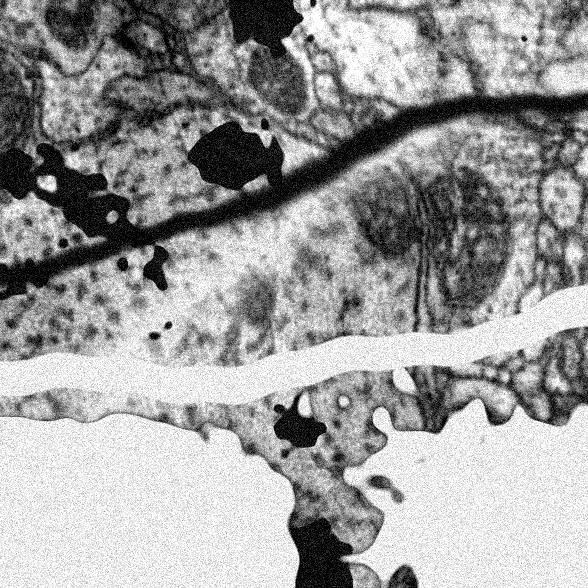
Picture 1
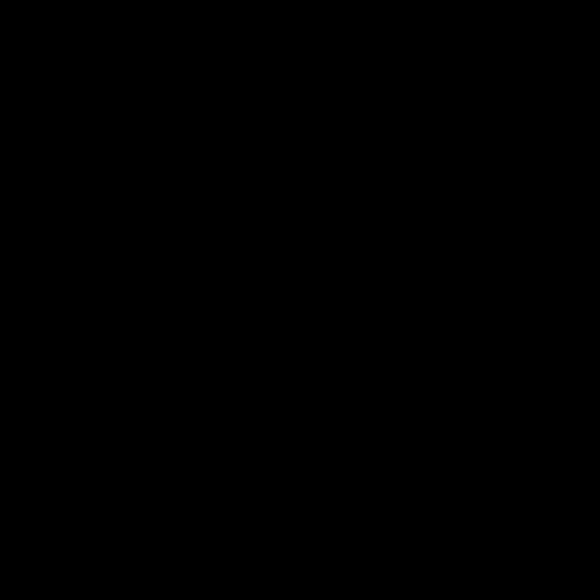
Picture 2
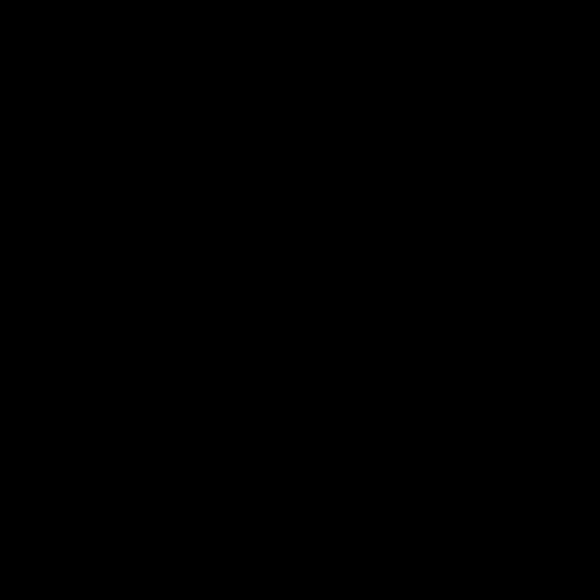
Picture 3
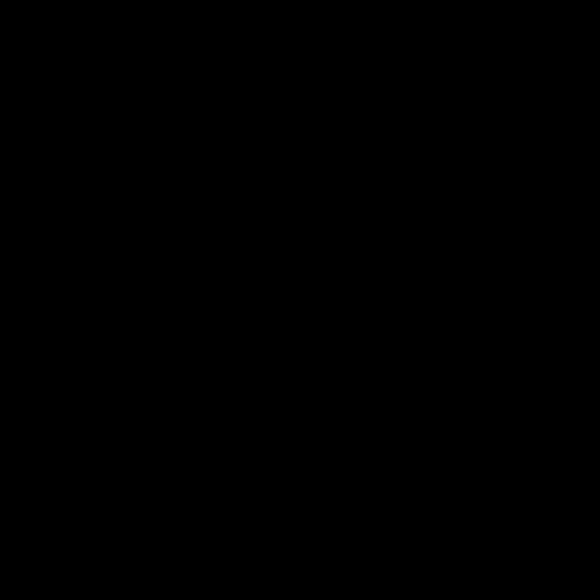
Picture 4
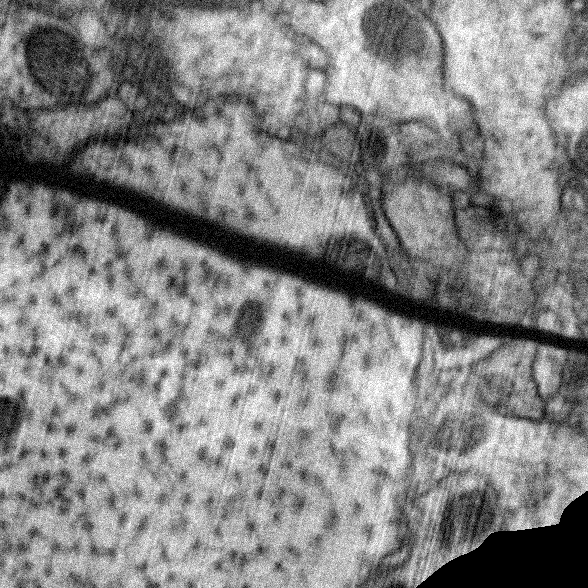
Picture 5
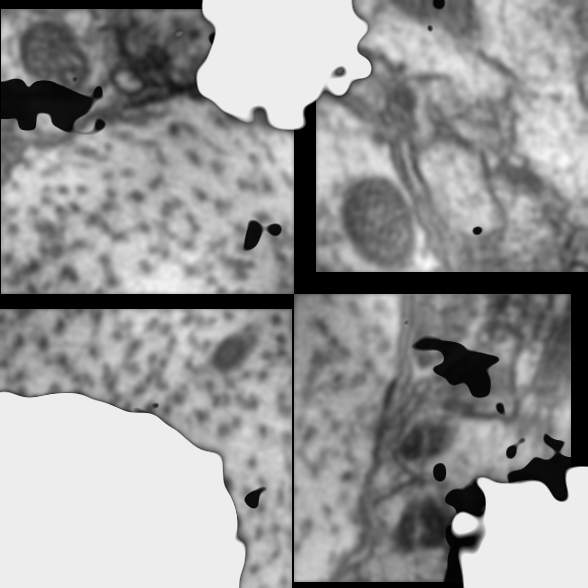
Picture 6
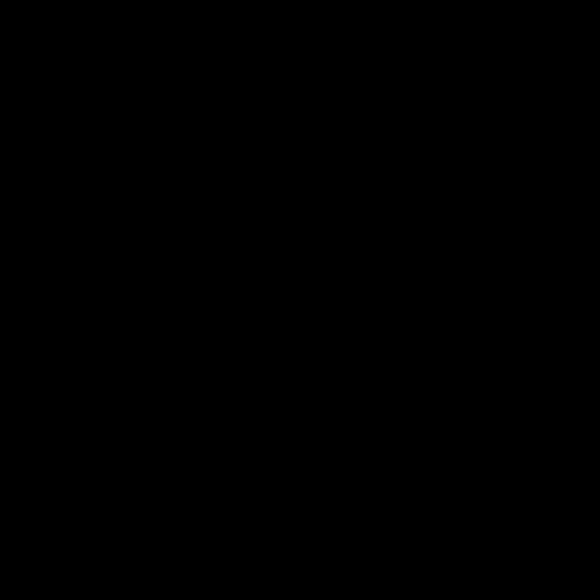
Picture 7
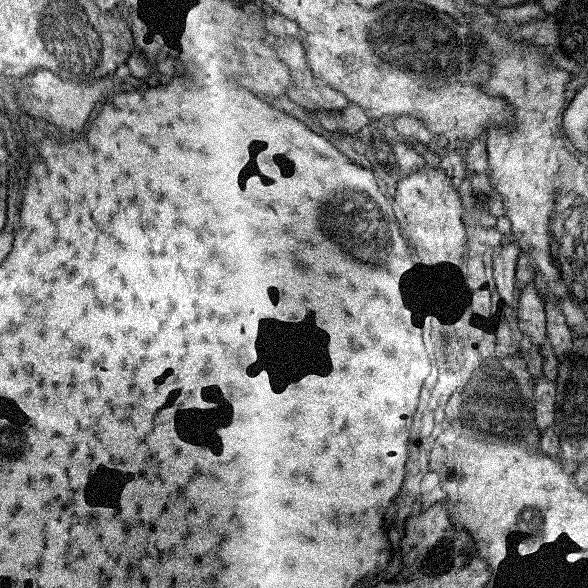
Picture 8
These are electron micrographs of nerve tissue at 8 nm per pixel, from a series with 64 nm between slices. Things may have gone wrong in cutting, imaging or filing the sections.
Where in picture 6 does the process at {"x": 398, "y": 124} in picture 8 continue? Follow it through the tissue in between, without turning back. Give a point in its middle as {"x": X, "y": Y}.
{"x": 442, "y": 94}

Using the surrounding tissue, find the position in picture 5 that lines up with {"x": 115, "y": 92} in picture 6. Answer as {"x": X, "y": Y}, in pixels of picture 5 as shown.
{"x": 119, "y": 109}

